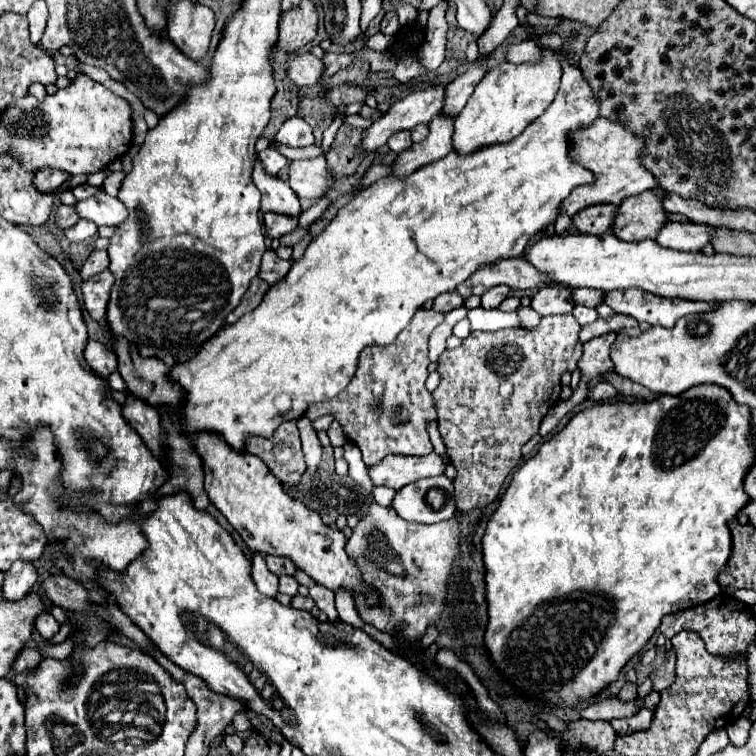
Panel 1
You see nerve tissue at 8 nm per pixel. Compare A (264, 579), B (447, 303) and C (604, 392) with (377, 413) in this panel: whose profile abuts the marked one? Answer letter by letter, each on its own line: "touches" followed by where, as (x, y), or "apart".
A: apart
B: touches (437, 311)
C: apart

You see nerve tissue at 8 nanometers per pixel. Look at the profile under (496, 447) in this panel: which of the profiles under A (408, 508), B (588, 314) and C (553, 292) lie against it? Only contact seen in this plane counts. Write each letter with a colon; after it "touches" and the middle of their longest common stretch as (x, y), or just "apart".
A: touches (453, 493)
B: touches (576, 319)
C: touches (556, 314)

